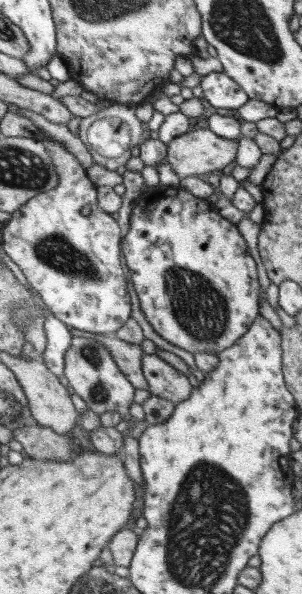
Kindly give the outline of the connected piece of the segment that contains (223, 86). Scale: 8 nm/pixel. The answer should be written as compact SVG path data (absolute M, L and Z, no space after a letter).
M210 72L199 80L202 98L220 112L238 109L249 99L247 94L223 72Z

